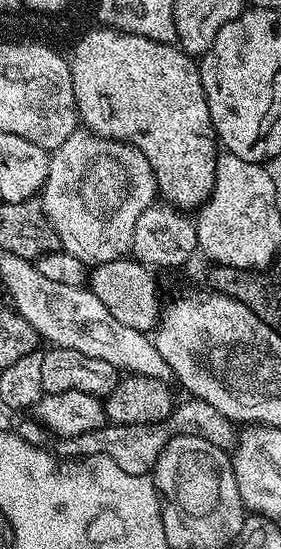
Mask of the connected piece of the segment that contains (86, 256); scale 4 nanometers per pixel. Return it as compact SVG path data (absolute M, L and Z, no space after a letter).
M78 129L48 160L48 176L44 182L42 202L44 215L50 221L54 233L58 233L60 246L66 253L78 257L89 268L125 258L132 250L134 227L138 217L157 202L156 178L150 169L150 161L132 143L123 139L107 139L87 129Z

